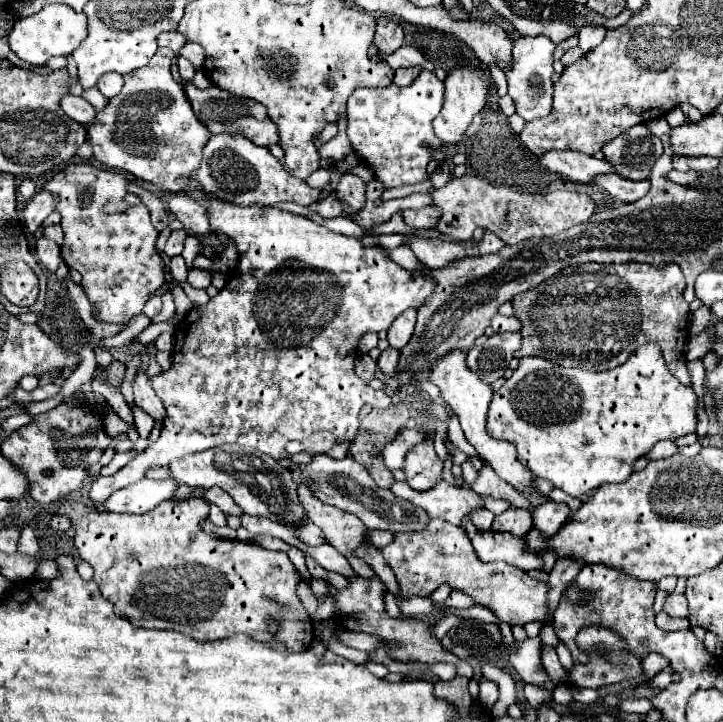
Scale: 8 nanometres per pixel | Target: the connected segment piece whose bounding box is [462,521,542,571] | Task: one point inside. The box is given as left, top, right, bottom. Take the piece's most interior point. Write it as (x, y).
(490, 546)

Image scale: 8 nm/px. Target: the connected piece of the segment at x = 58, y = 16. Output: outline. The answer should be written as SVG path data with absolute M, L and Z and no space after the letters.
M48 5L36 15L24 17L14 23L14 29L8 35L10 49L30 65L44 65L50 57L70 55L86 39L86 15L76 13L68 5Z

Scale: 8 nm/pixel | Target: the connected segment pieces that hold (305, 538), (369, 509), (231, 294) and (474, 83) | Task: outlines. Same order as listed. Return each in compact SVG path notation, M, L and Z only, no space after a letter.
M310 521L310 523L304 523L304 527L296 527L294 533L296 533L296 537L298 537L302 543L312 545L312 547L326 543L326 539L322 537L322 529L316 527L312 521Z
M318 455L308 465L300 465L292 469L292 473L296 475L296 483L300 483L302 479L308 481L314 495L320 501L356 515L368 529L388 529L392 533L420 531L430 521L424 509L396 497L390 489L376 487L368 471L360 463L356 463L350 455L344 459L332 459L328 455Z
M192 191L188 193L192 199L202 199L206 201L212 211L208 213L208 219L212 223L212 229L220 229L224 231L230 239L234 239L238 243L238 251L240 251L240 261L236 265L236 269L230 273L226 287L212 297L206 305L202 307L194 307L176 327L176 345L172 349L172 367L156 377L150 377L150 385L156 391L156 395L162 399L168 417L164 421L162 433L158 437L158 441L154 441L148 449L144 449L136 459L132 459L126 467L122 467L118 473L110 475L110 477L96 477L92 483L92 489L88 493L90 501L94 501L94 505L102 505L116 489L128 487L136 481L140 481L146 473L146 469L154 467L154 465L168 465L172 463L172 459L180 459L180 455L190 455L196 451L206 451L224 443L238 443L238 445L248 445L254 447L274 459L284 459L286 457L286 443L288 441L300 441L304 445L304 451L308 455L318 455L318 453L326 453L338 445L346 445L352 443L352 439L356 437L358 431L358 413L360 409L370 403L374 409L386 409L390 405L390 397L384 391L376 391L372 387L368 387L368 383L364 383L356 373L354 373L354 361L358 357L358 339L368 333L368 331L386 331L394 319L398 315L402 315L408 307L422 307L424 301L436 291L436 281L426 277L428 267L420 265L420 269L416 271L408 271L404 267L400 267L398 263L394 263L388 257L388 251L384 247L366 247L362 245L360 239L356 237L348 237L348 235L340 235L340 233L332 233L322 225L316 225L312 219L302 217L302 215L294 215L290 211L280 211L280 209L268 209L264 211L262 207L236 207L234 203L224 203L220 199L208 199L204 197L202 191Z
M458 67L448 73L448 77L444 81L444 85L446 85L444 107L442 107L440 115L434 119L434 133L440 141L444 141L446 145L458 145L464 139L466 129L470 127L474 115L486 105L488 77L490 77L488 69L472 71L472 67Z

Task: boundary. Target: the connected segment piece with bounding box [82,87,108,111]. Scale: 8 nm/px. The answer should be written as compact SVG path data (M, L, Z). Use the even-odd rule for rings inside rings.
M92 87L92 89L86 89L84 93L82 93L82 97L96 109L96 111L102 111L104 107L106 107L106 103L108 103L108 99L98 91L98 87Z

